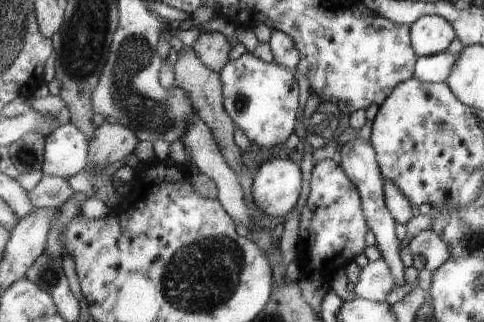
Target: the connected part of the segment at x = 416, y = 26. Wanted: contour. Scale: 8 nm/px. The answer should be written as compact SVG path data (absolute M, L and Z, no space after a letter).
M440 15L421 16L410 27L411 45L418 57L440 54L454 40L455 27Z

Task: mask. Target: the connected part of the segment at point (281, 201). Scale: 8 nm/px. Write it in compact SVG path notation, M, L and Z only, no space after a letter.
M274 156L260 164L253 176L252 198L267 220L284 216L296 207L302 188L298 164Z

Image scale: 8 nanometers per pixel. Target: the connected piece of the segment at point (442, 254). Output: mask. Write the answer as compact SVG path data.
M434 230L421 231L407 246L413 256L414 268L435 271L450 256L449 246L443 236Z

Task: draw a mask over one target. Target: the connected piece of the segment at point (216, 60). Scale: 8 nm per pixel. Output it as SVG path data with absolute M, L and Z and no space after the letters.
M219 32L203 34L192 46L198 58L218 74L230 60L228 54L233 48L228 43L228 36Z

